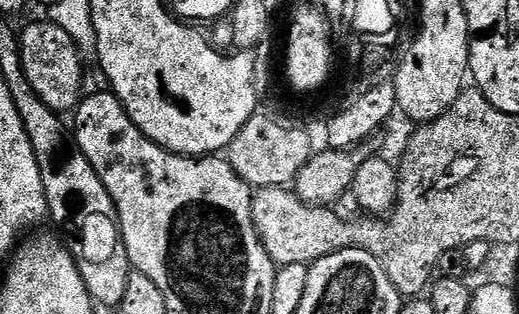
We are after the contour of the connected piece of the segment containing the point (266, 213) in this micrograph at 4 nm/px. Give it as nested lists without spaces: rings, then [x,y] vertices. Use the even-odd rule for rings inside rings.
[[[264,185],[256,188],[251,195],[249,216],[259,232],[265,251],[276,266],[289,263],[307,265],[320,261],[325,255],[339,253],[342,249],[374,250],[375,241],[383,243],[389,239],[388,230],[378,216],[363,215],[360,221],[345,221],[332,208],[309,205],[299,194],[287,187]]]

